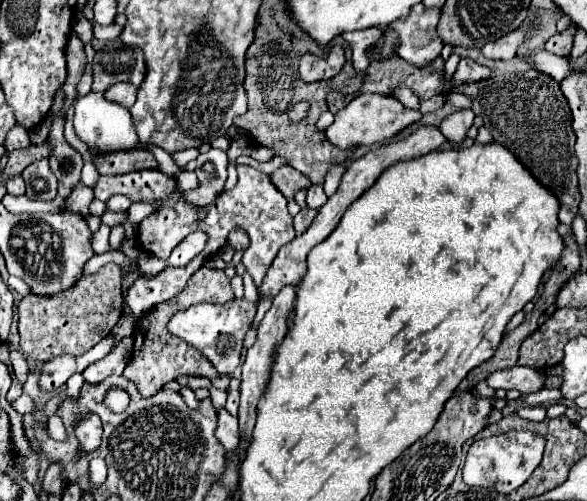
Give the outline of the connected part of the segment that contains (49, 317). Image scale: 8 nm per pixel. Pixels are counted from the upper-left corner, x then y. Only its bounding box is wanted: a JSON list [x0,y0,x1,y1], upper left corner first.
[18,263,122,361]

